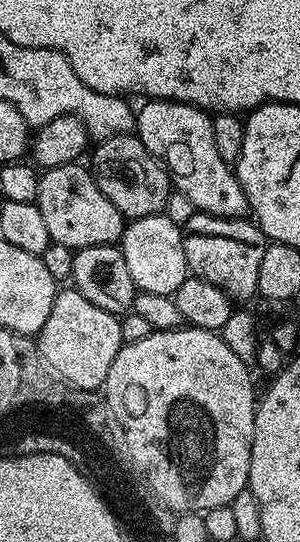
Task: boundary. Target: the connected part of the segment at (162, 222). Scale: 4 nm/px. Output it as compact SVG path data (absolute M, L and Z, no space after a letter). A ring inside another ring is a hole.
M165 213L132 218L125 226L119 247L123 251L123 259L127 259L131 279L142 293L172 297L179 283L190 276L187 255L183 255L182 226L173 222Z

